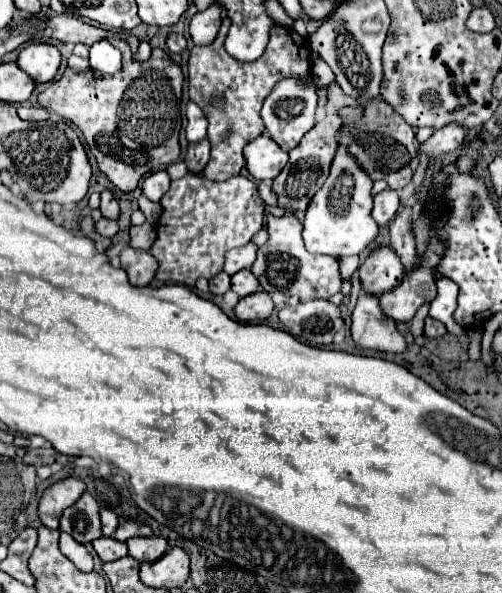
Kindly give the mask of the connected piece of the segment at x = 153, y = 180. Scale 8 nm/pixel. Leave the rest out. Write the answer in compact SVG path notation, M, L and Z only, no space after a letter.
M165 170L153 172L151 176L145 178L143 182L143 196L147 196L151 202L159 202L161 196L169 190L169 176Z

